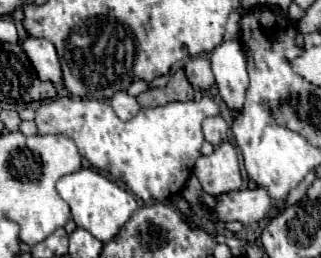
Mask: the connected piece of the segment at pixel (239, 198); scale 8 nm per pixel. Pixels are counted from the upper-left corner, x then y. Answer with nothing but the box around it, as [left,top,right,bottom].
[212,189,272,225]

